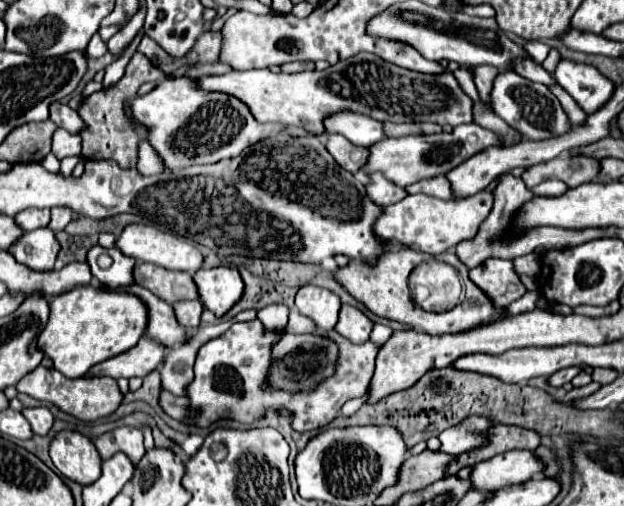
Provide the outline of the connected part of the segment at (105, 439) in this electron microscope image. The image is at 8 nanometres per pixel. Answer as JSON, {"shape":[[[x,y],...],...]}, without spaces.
{"shape":[[[120,426],[120,428],[114,428],[110,432],[100,434],[94,440],[94,444],[96,444],[102,460],[110,458],[116,452],[124,452],[130,456],[130,460],[134,464],[138,464],[146,452],[146,448],[142,444],[140,428],[130,428],[130,426]]]}

